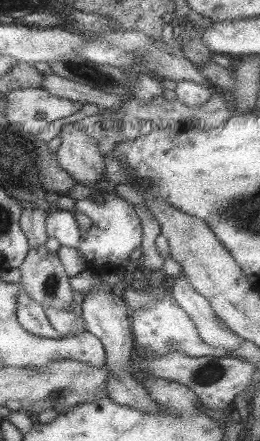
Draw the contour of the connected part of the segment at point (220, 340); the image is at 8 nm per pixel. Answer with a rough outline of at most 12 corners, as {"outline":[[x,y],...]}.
{"outline":[[182,275],[169,292],[205,345],[232,358],[240,338]]}

